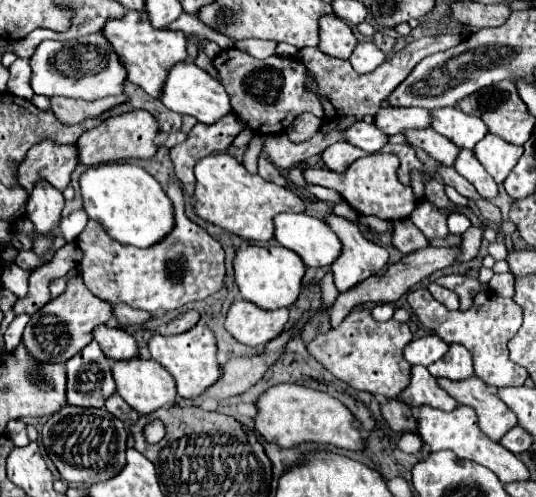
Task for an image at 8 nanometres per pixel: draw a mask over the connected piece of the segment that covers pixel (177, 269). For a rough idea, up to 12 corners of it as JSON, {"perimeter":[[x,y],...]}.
{"perimeter":[[166,193],[176,227],[148,249],[88,221],[96,297],[158,315],[222,287],[224,249]]}

